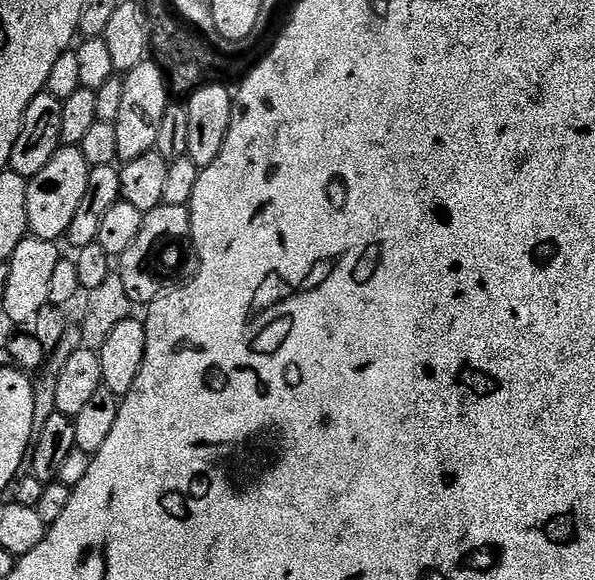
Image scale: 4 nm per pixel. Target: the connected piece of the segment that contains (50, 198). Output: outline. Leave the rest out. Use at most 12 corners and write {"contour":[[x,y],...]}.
{"contour":[[78,146],[27,184],[30,237],[58,243],[85,197]]}

